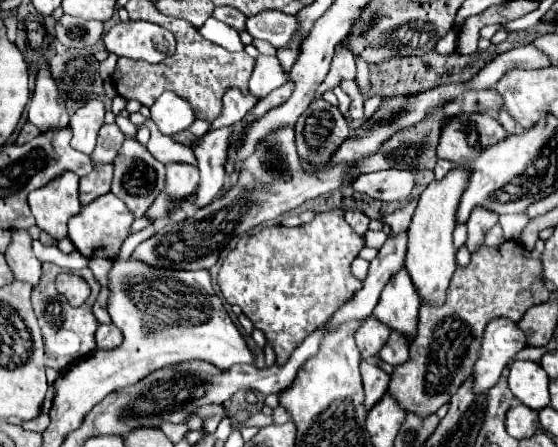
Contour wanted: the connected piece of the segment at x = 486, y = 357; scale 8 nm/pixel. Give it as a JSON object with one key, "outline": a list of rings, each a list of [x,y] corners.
{"outline":[[[494,317],[486,325],[480,357],[472,371],[476,391],[488,391],[508,361],[524,347],[528,347],[528,335],[512,319]]]}

